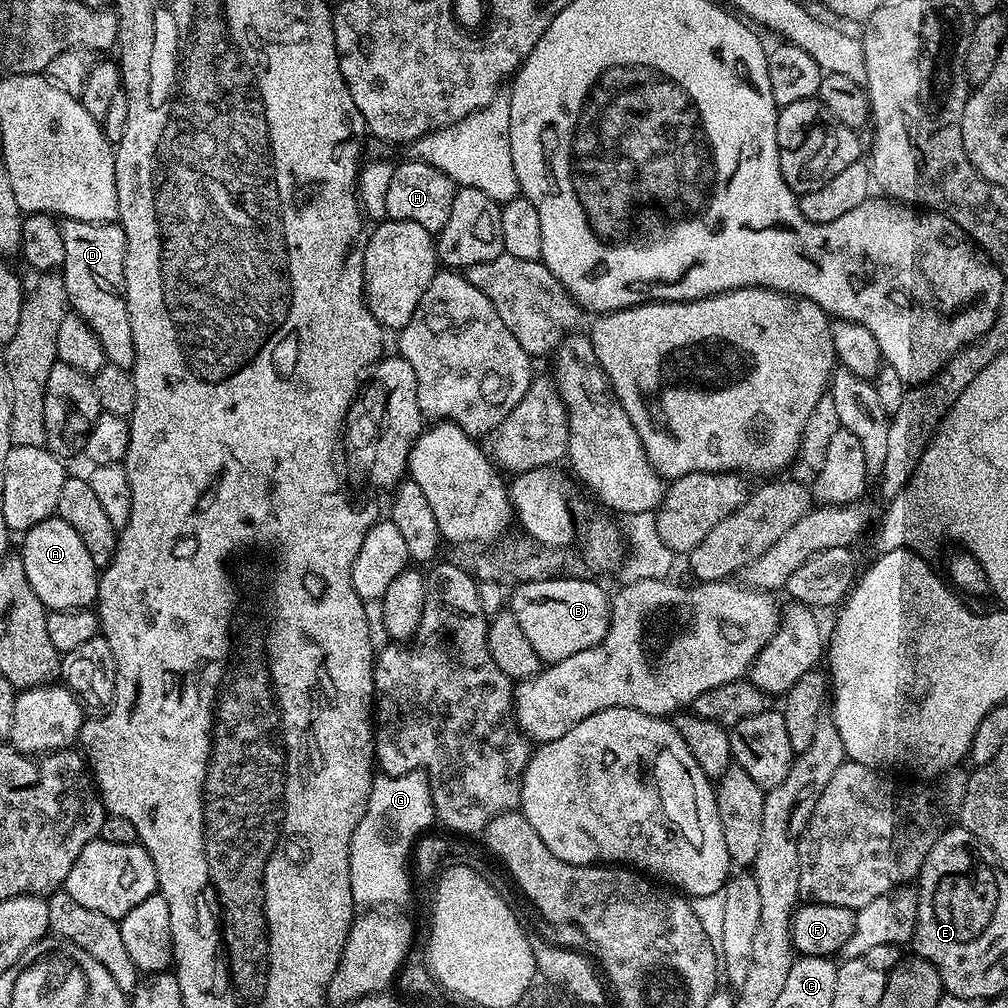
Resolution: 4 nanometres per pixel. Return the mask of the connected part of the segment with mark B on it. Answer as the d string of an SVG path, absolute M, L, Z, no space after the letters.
M587 578L559 579L548 581L526 581L518 584L510 592L510 611L518 618L522 634L526 634L536 653L545 665L557 664L582 650L590 650L602 642L608 633L608 623L612 620L612 606L609 593L604 593L598 585Z

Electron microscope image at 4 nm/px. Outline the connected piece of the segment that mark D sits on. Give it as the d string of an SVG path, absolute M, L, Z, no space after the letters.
M64 220L61 234L62 241L65 243L62 275L71 311L78 313L88 323L90 330L94 330L94 334L98 334L98 342L102 342L102 350L107 363L131 370L134 366L134 334L130 330L128 304L121 295L124 291L124 259L126 258L124 229L116 222L95 224L81 220Z

